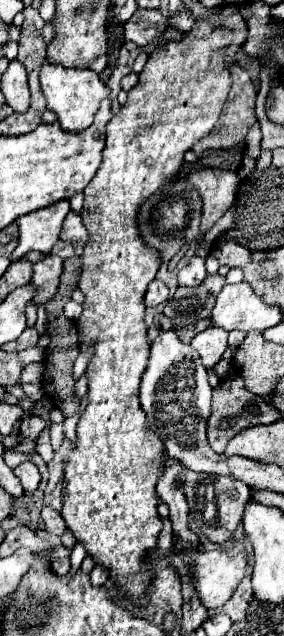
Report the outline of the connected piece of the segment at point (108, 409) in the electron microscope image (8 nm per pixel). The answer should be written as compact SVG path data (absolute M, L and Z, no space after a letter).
M198 20L180 42L168 42L166 46L156 48L140 72L138 84L128 92L128 102L106 124L102 168L84 188L84 208L80 216L90 234L90 240L84 246L84 254L80 256L82 274L78 288L84 294L84 312L76 320L76 328L80 350L92 348L94 354L84 372L88 378L88 404L82 410L76 428L76 446L70 450L68 460L64 462L62 518L76 540L84 544L94 562L106 564L110 576L114 576L116 582L124 586L124 592L132 596L134 602L140 602L148 582L152 580L152 570L140 568L140 562L146 550L156 546L156 536L162 530L162 520L156 510L158 496L154 486L160 476L160 452L164 450L164 444L156 432L148 428L146 412L140 408L138 400L140 380L150 356L148 328L144 324L144 294L162 264L160 250L148 246L140 236L138 210L152 194L176 182L184 164L184 152L190 150L194 142L210 134L216 126L232 84L222 60L222 50L228 44L230 36L226 28Z

